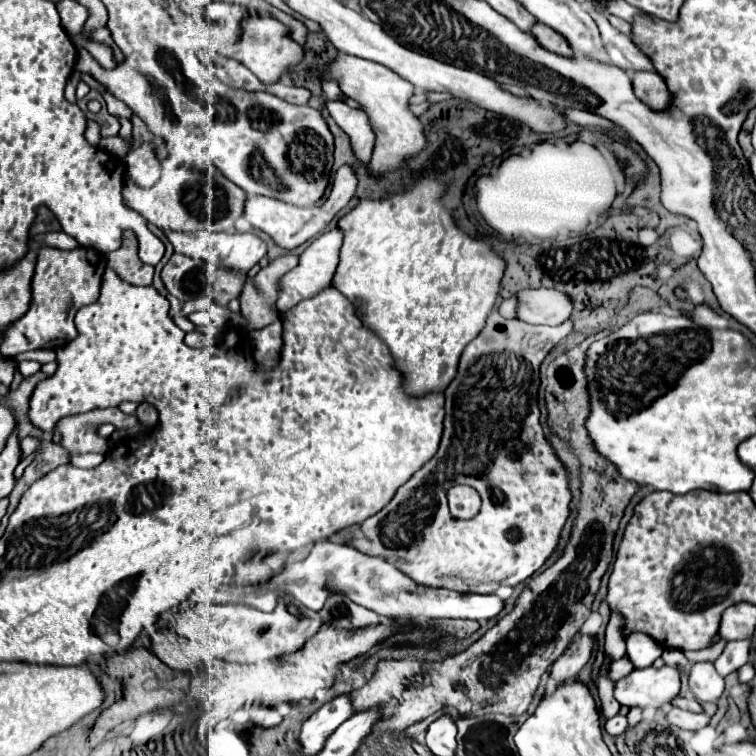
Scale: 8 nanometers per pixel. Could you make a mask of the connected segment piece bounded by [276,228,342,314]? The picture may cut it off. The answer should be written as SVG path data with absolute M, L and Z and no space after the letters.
M334 228L322 236L318 236L300 256L298 260L298 266L292 268L290 272L286 272L278 286L280 286L280 292L278 292L278 299L276 300L276 308L280 314L284 314L286 310L294 308L298 302L306 300L306 298L314 298L316 294L320 294L326 286L332 284L332 276L334 276L334 268L336 268L336 260L338 260L338 250L340 250L340 244L342 244L342 236L340 236L340 230Z

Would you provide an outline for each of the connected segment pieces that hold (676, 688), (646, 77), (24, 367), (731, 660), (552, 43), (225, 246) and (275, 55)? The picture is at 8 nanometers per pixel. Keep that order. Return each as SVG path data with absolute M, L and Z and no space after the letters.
M672 666L642 668L616 682L614 696L624 706L654 706L660 708L680 696L680 672Z
M636 72L632 78L632 86L638 100L642 100L646 106L650 106L656 112L662 112L672 104L672 96L660 74Z
M22 360L18 362L18 372L22 374L22 378L28 378L32 374L36 374L40 370L40 362L34 362L34 360Z
M736 640L728 642L720 658L714 662L716 670L726 676L730 672L736 672L742 664L748 662L748 650L750 650L750 640Z
M536 24L536 26L532 28L532 34L534 34L534 38L538 40L538 44L540 44L542 48L546 48L548 52L554 52L554 54L564 56L564 58L574 58L574 52L572 52L570 44L564 42L564 38L562 38L558 32L554 32L552 28L548 28L548 26L544 26L544 24Z
M164 230L166 238L172 242L174 246L174 252L180 252L180 254L186 254L186 256L192 256L192 258L202 258L202 260L208 260L216 266L224 266L224 268L232 268L232 270L238 270L238 272L248 272L256 262L262 260L262 256L266 254L266 242L262 238L258 238L256 234L252 232L246 232L246 234L240 234L240 232L208 232L208 230L196 230L196 232L170 232L170 230Z
M248 16L248 18L242 20L242 38L240 38L240 42L236 42L234 46L228 46L224 50L224 54L230 56L230 58L236 58L238 62L242 62L262 82L277 82L287 73L292 64L300 62L300 58L302 58L302 46L296 44L288 34L290 34L288 28L282 22L274 20L274 18Z

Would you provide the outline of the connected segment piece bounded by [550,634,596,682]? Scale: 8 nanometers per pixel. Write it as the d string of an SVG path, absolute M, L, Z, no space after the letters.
M580 634L570 644L570 648L552 664L550 676L556 682L566 682L570 678L576 678L576 674L582 670L582 666L590 660L594 642L596 642L596 638L592 634Z

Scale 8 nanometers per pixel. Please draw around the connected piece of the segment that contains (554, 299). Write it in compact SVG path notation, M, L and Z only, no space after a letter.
M526 288L516 292L516 318L529 324L555 326L568 320L572 304L562 294L532 294L556 292L548 288Z

